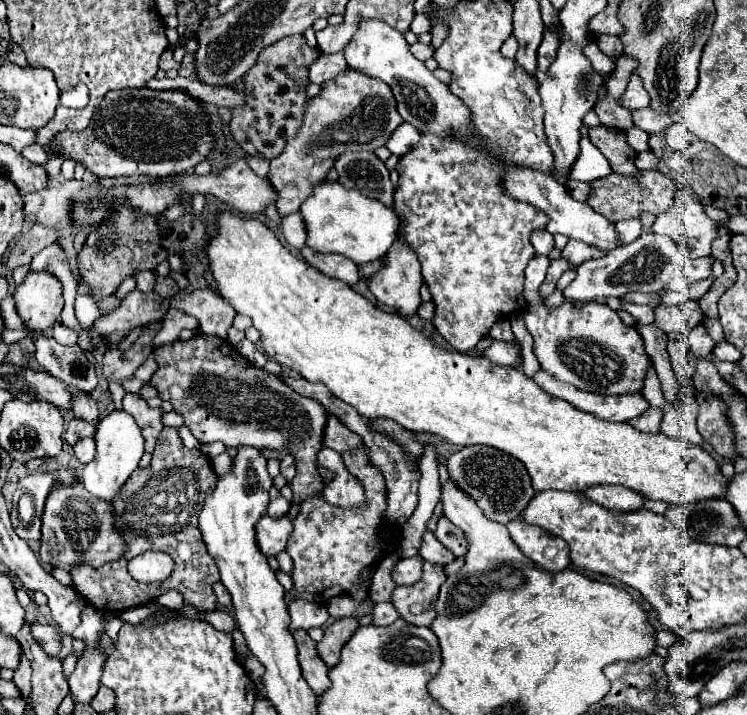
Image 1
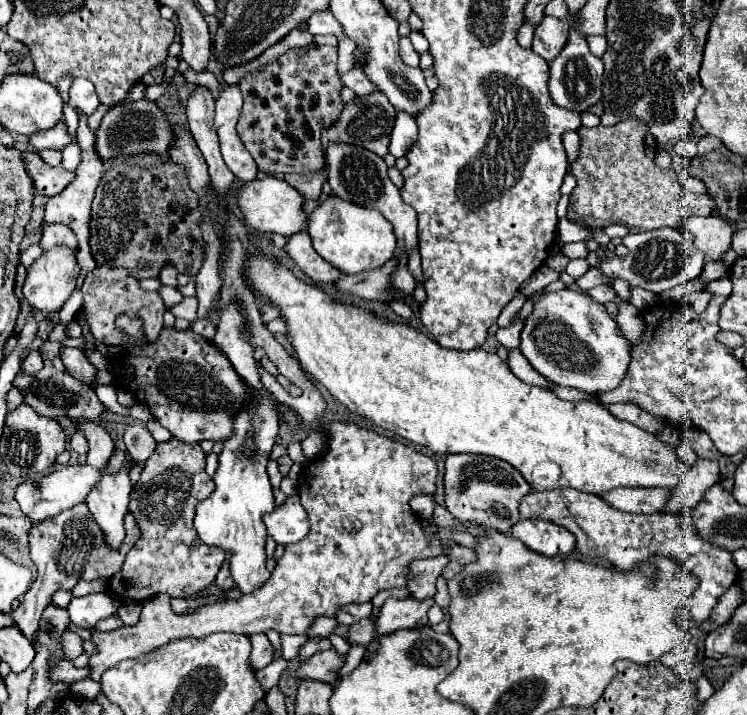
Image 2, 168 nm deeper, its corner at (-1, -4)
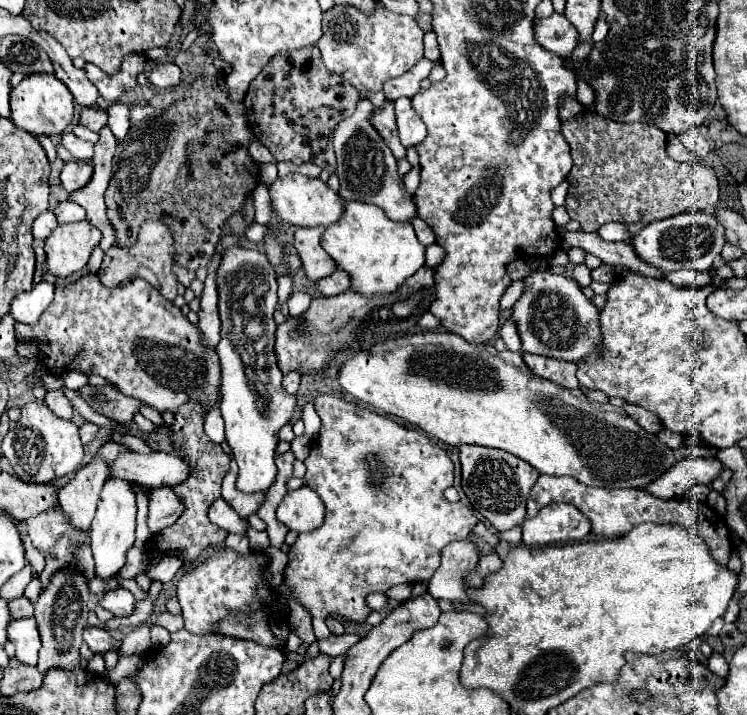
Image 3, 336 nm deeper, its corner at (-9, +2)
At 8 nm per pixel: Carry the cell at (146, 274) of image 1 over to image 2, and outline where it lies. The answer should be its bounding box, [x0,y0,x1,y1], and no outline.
[159,285,183,307]

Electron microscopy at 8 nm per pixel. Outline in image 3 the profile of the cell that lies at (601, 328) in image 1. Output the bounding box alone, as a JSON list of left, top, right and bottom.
[511,272,603,364]

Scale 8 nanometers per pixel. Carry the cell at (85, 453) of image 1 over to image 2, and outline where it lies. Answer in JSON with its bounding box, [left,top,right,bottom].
[71,422,87,456]

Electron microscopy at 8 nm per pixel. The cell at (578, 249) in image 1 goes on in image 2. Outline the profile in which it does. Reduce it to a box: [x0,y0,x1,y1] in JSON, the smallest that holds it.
[565,258,589,280]

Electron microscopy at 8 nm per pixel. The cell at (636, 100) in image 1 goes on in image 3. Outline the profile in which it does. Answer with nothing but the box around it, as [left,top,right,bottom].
[561,112,719,232]

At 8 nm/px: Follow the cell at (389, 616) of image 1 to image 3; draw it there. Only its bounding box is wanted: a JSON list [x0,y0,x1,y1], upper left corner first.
[319,634,361,656]

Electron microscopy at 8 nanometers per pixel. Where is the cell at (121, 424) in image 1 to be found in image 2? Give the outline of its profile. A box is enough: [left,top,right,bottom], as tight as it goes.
[85,474,131,550]

